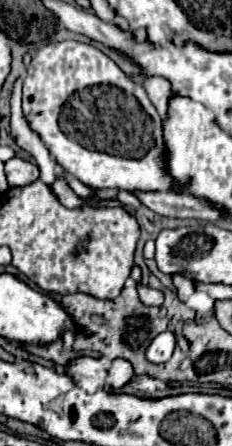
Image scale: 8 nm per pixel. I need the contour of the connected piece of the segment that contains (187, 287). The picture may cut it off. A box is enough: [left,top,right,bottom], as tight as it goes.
[174,275,196,301]

